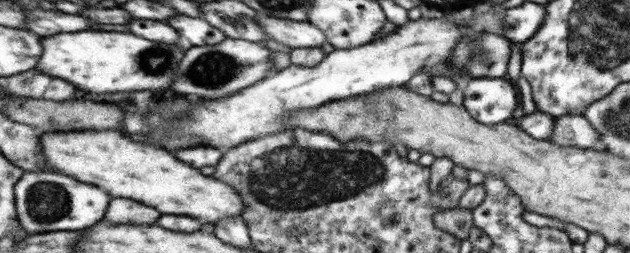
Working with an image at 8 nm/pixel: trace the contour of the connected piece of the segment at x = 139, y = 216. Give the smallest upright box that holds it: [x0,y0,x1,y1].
[107,198,163,224]

